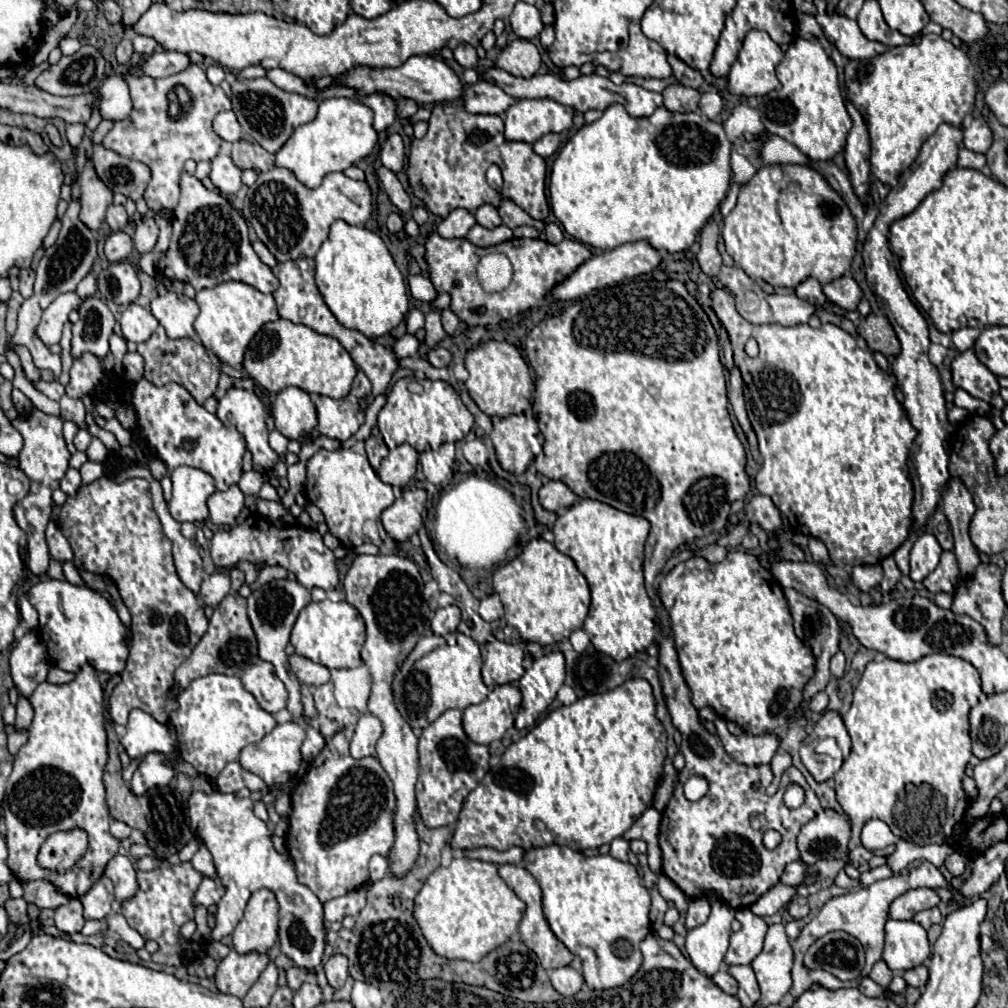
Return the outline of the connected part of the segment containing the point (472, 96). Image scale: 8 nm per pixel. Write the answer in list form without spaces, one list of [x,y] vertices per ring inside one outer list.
[[[478,81],[476,85],[466,85],[464,89],[464,109],[468,113],[504,115],[508,107],[512,107],[512,103],[516,103],[516,99],[504,93],[494,83]]]

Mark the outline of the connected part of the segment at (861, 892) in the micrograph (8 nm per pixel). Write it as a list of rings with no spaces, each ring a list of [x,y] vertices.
[[[924,861],[921,865],[918,865],[916,869],[912,869],[910,873],[904,873],[904,875],[892,875],[890,879],[884,879],[884,881],[876,881],[872,883],[870,887],[862,887],[854,893],[846,893],[846,895],[840,895],[840,897],[832,897],[824,907],[822,911],[808,923],[804,925],[800,937],[796,941],[792,941],[792,949],[794,949],[794,969],[792,969],[792,979],[794,979],[794,985],[790,989],[790,995],[792,997],[800,997],[810,985],[820,985],[820,987],[828,987],[830,991],[836,991],[840,987],[850,987],[850,985],[856,985],[856,983],[842,983],[838,979],[834,979],[832,973],[826,973],[826,971],[808,971],[804,969],[802,965],[802,957],[804,953],[808,951],[808,947],[822,935],[834,931],[834,929],[842,929],[850,935],[854,935],[860,943],[864,943],[866,947],[866,967],[864,967],[864,975],[870,973],[872,965],[876,961],[882,959],[882,947],[884,947],[884,925],[886,921],[890,919],[888,915],[888,909],[890,909],[890,903],[904,895],[908,889],[918,889],[918,887],[930,887],[930,889],[940,889],[940,887],[946,887],[946,881],[944,881],[943,875],[939,869],[931,863]]]

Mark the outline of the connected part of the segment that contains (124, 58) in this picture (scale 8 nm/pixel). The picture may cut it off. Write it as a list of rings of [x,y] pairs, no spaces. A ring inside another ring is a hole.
[[[122,39],[116,47],[116,61],[118,63],[128,63],[130,57],[132,57],[132,41],[130,39]]]

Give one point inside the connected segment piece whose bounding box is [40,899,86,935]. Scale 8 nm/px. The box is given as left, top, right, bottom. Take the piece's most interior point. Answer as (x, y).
(68, 918)

